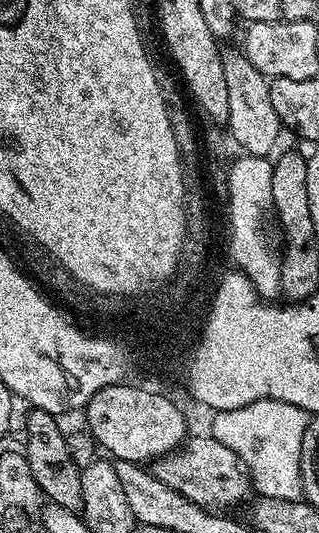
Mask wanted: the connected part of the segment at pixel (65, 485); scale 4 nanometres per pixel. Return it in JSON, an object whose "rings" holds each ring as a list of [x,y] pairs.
{"rings":[[[31,408],[24,419],[24,447],[22,453],[38,481],[38,489],[48,503],[56,503],[62,509],[79,512],[82,508],[82,477],[80,468],[74,463],[67,445],[65,429],[60,428],[61,420],[46,413],[46,409]]]}

